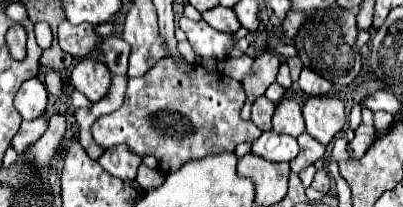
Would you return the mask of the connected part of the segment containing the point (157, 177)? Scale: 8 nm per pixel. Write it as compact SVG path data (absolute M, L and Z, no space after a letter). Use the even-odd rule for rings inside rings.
M141 164L135 180L137 180L145 190L153 190L153 188L157 188L157 186L165 180L165 176L163 176L159 170L151 170L151 168L147 168L145 164Z

